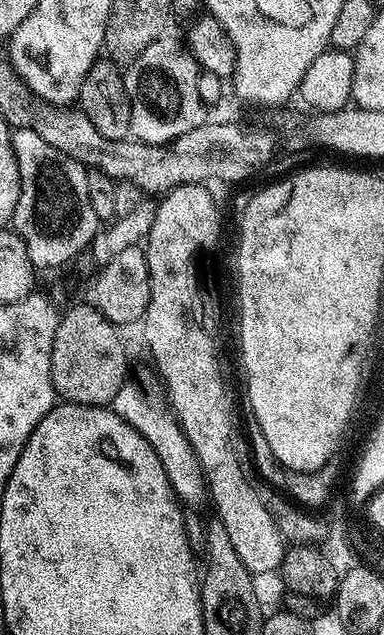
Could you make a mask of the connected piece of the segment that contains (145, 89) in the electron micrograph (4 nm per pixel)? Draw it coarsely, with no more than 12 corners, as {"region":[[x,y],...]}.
{"region":[[153,41],[123,81],[130,134],[172,143],[205,121],[199,63]]}

